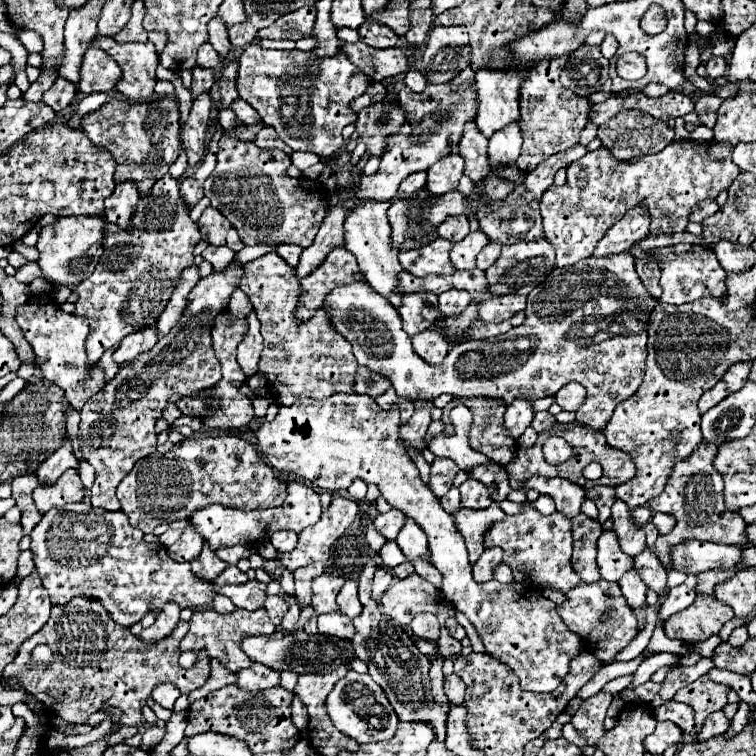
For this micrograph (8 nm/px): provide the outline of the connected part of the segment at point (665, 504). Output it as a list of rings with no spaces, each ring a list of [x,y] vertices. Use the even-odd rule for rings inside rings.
[[[701,442],[701,446],[691,454],[691,458],[685,458],[675,466],[671,472],[671,478],[667,480],[665,490],[651,498],[649,508],[653,512],[667,512],[675,516],[677,524],[667,536],[659,536],[655,542],[657,556],[661,564],[671,570],[673,560],[671,560],[671,548],[687,542],[687,540],[701,540],[701,542],[717,542],[717,544],[737,544],[745,546],[747,544],[747,532],[745,532],[745,522],[739,514],[727,512],[723,500],[723,478],[715,470],[713,460],[717,456],[717,446],[709,446],[707,442]]]

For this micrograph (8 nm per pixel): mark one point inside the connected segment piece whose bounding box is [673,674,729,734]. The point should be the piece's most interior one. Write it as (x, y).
(704, 696)

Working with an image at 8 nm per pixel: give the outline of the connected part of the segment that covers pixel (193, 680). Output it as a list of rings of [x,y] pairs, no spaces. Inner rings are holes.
[[[71,598],[63,606],[51,608],[47,624],[21,644],[17,658],[3,670],[3,676],[23,684],[45,708],[67,722],[81,724],[93,712],[115,706],[123,712],[121,726],[145,728],[141,708],[147,704],[151,692],[159,684],[173,684],[181,694],[189,694],[209,678],[209,662],[195,662],[192,669],[179,668],[177,658],[181,654],[179,640],[187,634],[189,624],[181,620],[175,630],[153,644],[145,644],[129,628],[119,626],[103,604],[95,598]],[[37,644],[49,644],[55,654],[55,666],[43,670],[43,666],[29,666],[29,654]]]

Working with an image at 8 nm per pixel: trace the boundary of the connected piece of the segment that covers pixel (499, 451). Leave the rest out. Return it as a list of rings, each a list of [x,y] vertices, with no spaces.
[[[483,396],[453,398],[443,408],[443,418],[441,418],[443,424],[445,424],[443,434],[451,434],[449,410],[457,404],[465,404],[473,412],[473,426],[471,426],[471,432],[469,432],[471,448],[487,454],[487,458],[491,458],[493,462],[507,466],[517,452],[517,442],[507,438],[507,432],[503,430],[505,404],[495,402],[493,398],[483,398]]]

